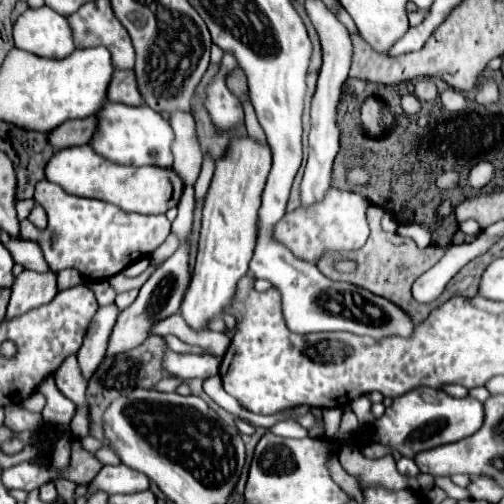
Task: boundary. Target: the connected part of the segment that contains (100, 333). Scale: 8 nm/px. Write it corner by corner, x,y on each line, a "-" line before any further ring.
115,304
109,306
99,306
97,314
93,316
89,330
85,334
83,346
77,354
79,360
79,368
83,372
83,376
89,380
95,372
95,368
99,366
99,362
105,356
107,350
107,340
111,336
111,328
115,326
115,320
119,316
119,308

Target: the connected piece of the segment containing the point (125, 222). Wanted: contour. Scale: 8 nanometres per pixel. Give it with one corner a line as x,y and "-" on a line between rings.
41,180
35,186
35,202
39,202
47,212
47,228
19,224
19,234
23,240
33,240
41,246
43,258
47,258
47,264
53,272
77,268
85,278
105,280
119,274
131,262
149,256
165,242
167,234
171,232
171,222
163,214
129,214
103,200
67,194
61,186
47,180

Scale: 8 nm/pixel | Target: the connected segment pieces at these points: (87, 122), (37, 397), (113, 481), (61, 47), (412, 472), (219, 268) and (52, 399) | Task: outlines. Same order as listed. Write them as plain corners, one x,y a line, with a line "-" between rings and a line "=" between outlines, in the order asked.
83,118
83,120
67,120
65,124
57,126
55,130
51,130
49,134
49,142
55,150
63,150
63,148
71,148
71,146
83,146
91,140
93,132
95,132
95,124
97,118
=
36,391
29,398
23,400
21,404
27,410
41,413
46,404
46,399
41,392
=
125,464
119,466
105,466
95,480
91,482
89,496
93,496
97,490
105,490
109,496
111,494
133,494
149,488
149,478
137,470
131,470
=
47,6
27,8
13,24
13,40
15,40
15,46
19,46
21,50
31,52
41,58
67,58
75,50
67,20
=
405,458
403,460
397,460
397,470
399,470
399,474
409,476
409,478
415,478
419,474
417,464
413,460
405,460
=
249,136
233,138
225,154
215,162
199,236
199,254
193,280
181,304
181,316
195,330
205,330
207,320
223,316
225,306
231,302
237,282
245,276
255,248
255,222
261,206
261,192
271,170
271,148
=
53,376
43,380
39,390
47,396
47,406
43,410
43,420
51,422
55,426
61,426
61,424
67,426
71,422
71,418
75,416
75,412
77,412
77,404
71,402
67,396
63,396
57,390
57,386
53,382

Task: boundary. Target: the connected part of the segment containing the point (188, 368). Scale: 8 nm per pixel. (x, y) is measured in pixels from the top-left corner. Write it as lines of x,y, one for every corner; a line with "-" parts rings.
167,352
163,368
171,374
193,374
193,378
209,378
219,372
219,360
209,354
177,354

